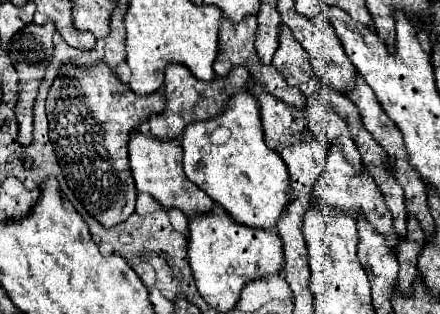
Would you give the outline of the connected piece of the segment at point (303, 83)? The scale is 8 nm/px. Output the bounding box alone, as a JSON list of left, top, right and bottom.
[273,23,321,95]

